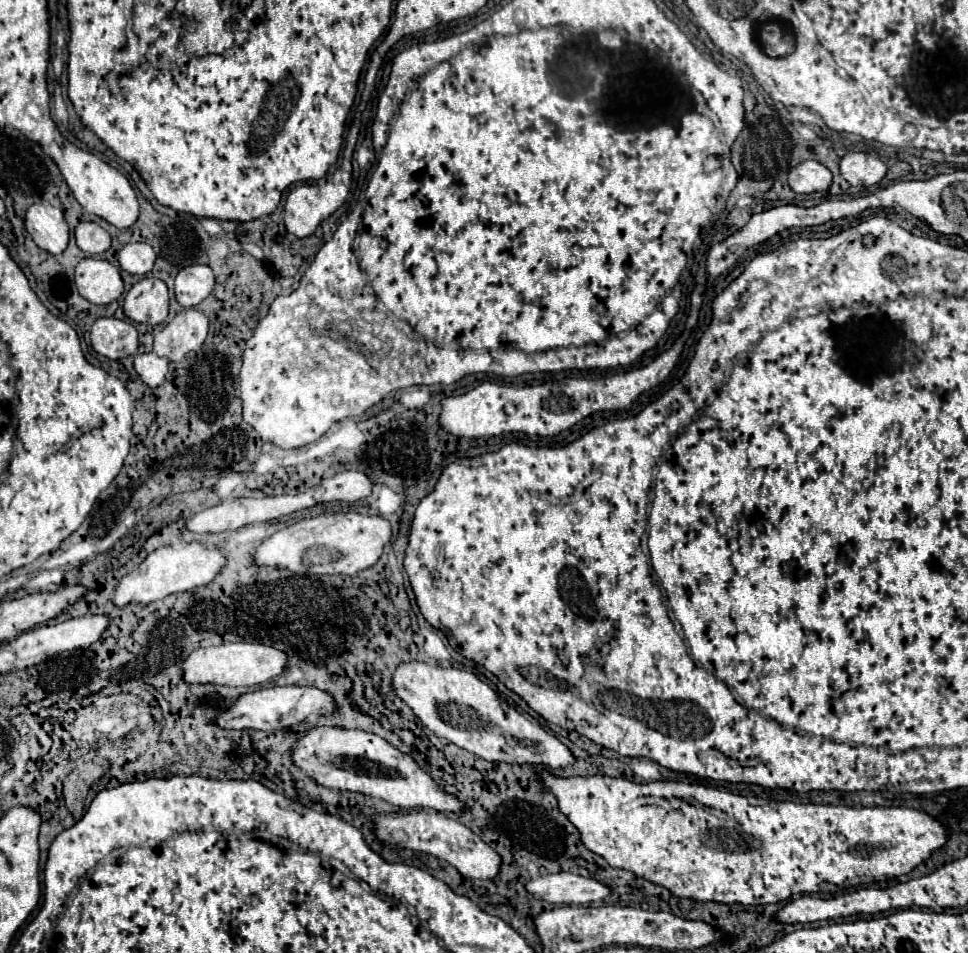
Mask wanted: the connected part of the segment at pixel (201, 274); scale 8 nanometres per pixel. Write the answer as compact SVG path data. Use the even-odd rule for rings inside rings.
M189 265L175 277L175 299L181 307L195 307L209 297L215 285L215 275L207 265Z

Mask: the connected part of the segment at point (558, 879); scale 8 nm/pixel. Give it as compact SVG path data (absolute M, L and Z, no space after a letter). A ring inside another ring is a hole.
M563 871L531 879L525 883L525 889L553 905L589 905L599 903L609 895L607 885Z

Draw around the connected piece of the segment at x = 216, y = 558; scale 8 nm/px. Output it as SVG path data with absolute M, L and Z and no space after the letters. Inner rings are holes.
M191 541L183 547L159 547L147 555L147 559L129 575L119 581L115 589L113 603L117 607L125 607L127 603L151 603L157 599L165 599L171 593L191 591L193 587L209 585L221 569L227 565L227 557L219 547L207 547L205 543Z

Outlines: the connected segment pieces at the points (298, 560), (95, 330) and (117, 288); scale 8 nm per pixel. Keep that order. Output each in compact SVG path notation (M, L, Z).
M353 511L329 513L301 519L295 525L277 531L257 547L253 557L259 565L285 567L293 573L353 577L379 561L383 547L391 541L391 535L391 523L381 515L361 515Z
M101 317L91 327L91 347L107 359L123 359L137 353L137 329L115 317Z
M85 257L75 267L75 285L81 297L95 305L109 305L123 293L119 269L105 259Z

